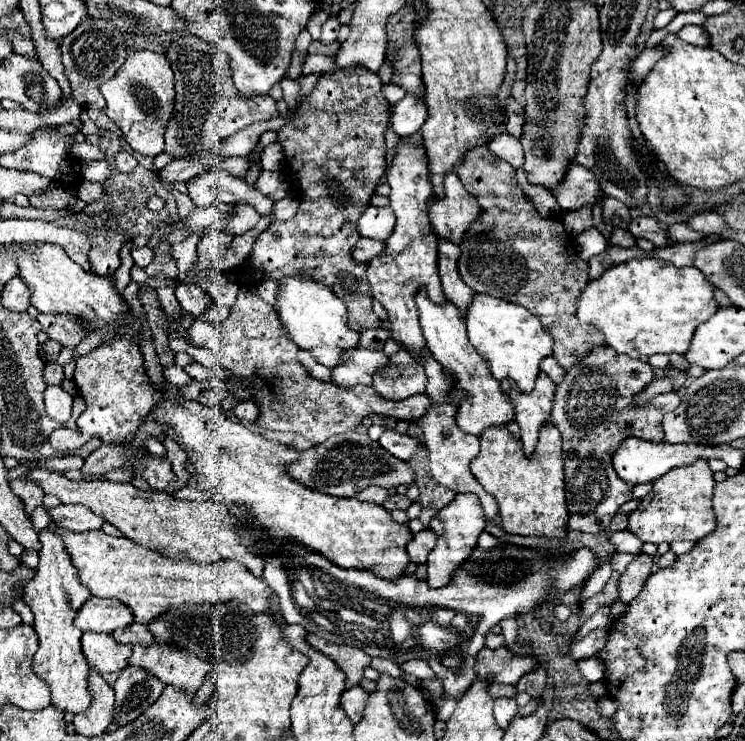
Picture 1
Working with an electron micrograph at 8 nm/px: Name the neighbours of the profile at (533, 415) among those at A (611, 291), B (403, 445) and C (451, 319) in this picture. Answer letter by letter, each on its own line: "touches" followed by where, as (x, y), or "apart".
A: apart
B: apart
C: touches (509, 399)

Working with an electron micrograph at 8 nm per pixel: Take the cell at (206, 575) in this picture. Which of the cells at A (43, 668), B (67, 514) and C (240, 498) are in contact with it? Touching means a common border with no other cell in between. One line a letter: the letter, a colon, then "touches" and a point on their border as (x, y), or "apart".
A: touches (70, 560)
B: touches (74, 531)
C: apart

